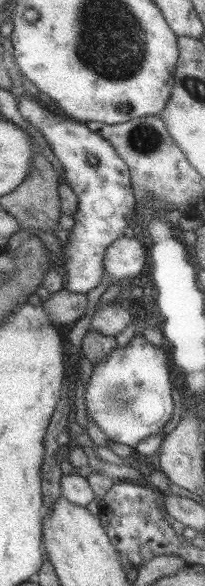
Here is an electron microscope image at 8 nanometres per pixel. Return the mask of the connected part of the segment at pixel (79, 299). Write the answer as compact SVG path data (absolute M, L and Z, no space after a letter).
M68 288L51 294L42 304L51 320L58 325L73 325L82 315L86 315L90 307L86 293L73 292Z

